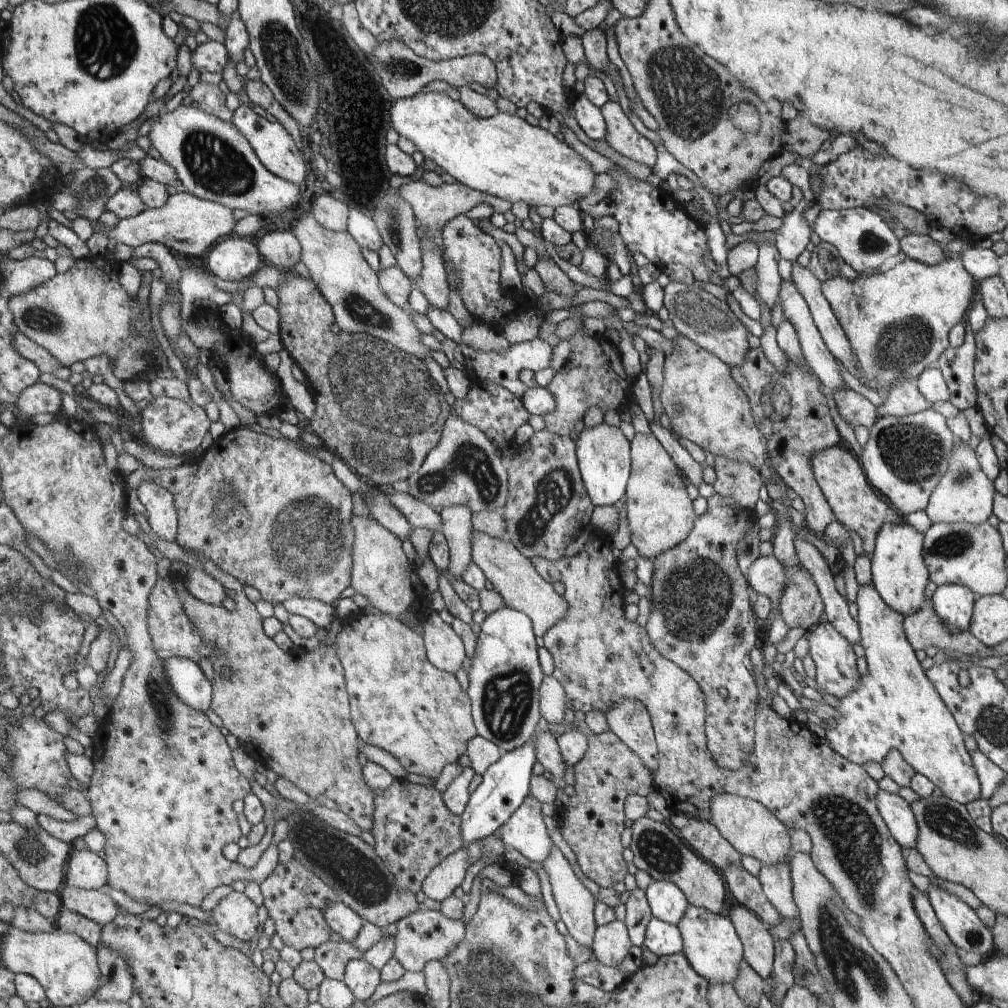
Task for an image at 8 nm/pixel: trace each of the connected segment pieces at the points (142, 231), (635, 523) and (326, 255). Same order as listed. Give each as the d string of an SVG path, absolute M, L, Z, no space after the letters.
M181 190L175 192L172 196L168 196L168 201L160 208L146 208L141 214L126 219L119 219L114 227L108 228L101 224L95 231L104 233L108 238L112 238L117 242L124 243L132 248L139 248L146 243L160 243L166 246L172 252L176 252L182 258L201 257L214 242L220 241L220 238L233 233L236 226L236 218L234 212L229 207L222 206L216 202L204 200L193 196Z
M643 426L639 427L632 438L632 477L626 490L631 544L636 547L639 557L651 560L681 545L696 524L696 514L690 500L692 496L688 496L680 472L672 456L653 434Z
M304 214L298 218L294 226L294 234L302 238L302 265L307 269L308 276L313 280L319 289L322 297L328 302L329 311L335 320L335 324L346 333L372 334L375 338L383 342L390 342L390 345L398 346L399 350L404 350L406 354L414 354L416 358L430 357L430 348L422 342L422 333L416 328L408 312L395 306L380 289L378 272L374 271L370 264L364 259L361 247L356 240L346 232L332 232L318 224L312 214Z

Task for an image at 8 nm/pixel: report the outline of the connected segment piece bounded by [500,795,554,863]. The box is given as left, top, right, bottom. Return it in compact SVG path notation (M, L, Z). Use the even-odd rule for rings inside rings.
M529 795L525 802L500 826L505 846L520 852L526 859L542 863L554 845L542 818L542 803Z

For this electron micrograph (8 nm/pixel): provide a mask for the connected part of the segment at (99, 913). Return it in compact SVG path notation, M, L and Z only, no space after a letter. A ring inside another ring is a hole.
M66 886L60 893L62 894L63 909L100 923L103 928L113 922L119 914L107 889L88 890Z

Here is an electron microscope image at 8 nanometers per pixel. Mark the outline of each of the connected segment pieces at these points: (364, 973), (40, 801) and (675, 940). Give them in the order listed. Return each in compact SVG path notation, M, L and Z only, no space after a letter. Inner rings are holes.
M365 959L350 960L344 972L343 982L352 992L354 1000L364 1002L381 984L381 972L376 967L370 966Z
M21 789L17 794L17 801L19 805L28 808L37 815L46 814L46 816L60 820L60 822L72 822L78 818L38 790Z
M655 917L648 922L643 944L658 957L682 953L684 949L680 928Z

